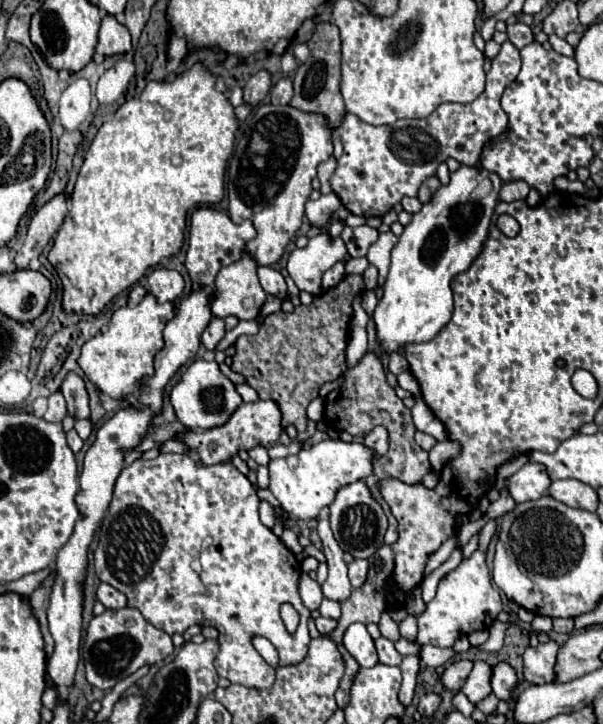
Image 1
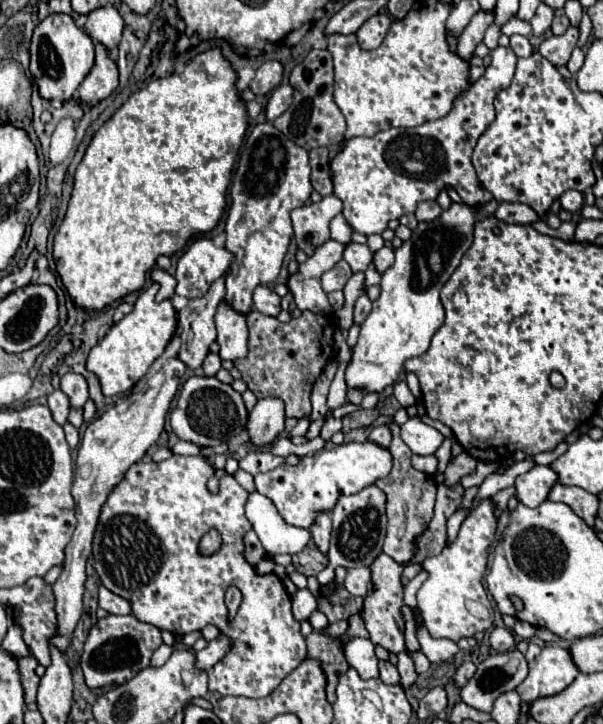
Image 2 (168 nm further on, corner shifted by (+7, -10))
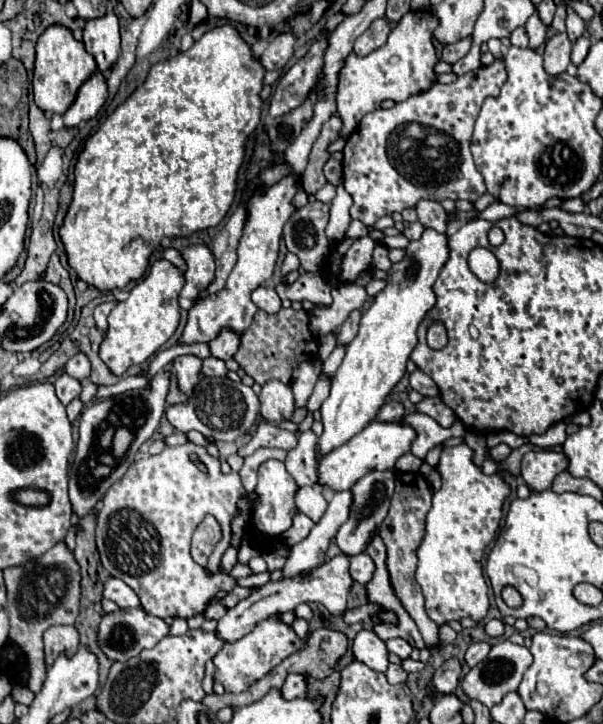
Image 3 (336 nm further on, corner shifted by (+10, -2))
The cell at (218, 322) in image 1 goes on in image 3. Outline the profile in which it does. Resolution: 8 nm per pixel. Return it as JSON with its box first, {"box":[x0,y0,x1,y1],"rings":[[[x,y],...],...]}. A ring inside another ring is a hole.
{"box":[203,358,227,376],"rings":[[[205,358],[203,360],[203,374],[205,376],[225,376],[227,368],[225,368],[225,362],[221,358]]]}

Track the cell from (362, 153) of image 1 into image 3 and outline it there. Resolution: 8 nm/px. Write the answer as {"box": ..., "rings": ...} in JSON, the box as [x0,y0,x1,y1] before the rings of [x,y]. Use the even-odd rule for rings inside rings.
{"box":[343,58,505,226],"rings":[[[497,58],[493,64],[479,66],[451,84],[435,84],[429,92],[411,96],[389,110],[369,112],[343,148],[343,182],[353,198],[351,218],[373,226],[381,216],[413,208],[421,198],[475,202],[483,196],[485,184],[475,168],[469,144],[483,100],[497,96],[505,78],[505,62]]]}

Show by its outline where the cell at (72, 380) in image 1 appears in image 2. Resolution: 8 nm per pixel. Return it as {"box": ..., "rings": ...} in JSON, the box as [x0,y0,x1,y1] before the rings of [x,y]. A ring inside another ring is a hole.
{"box":[60,372,88,408],"rings":[[[74,372],[64,374],[60,382],[60,390],[68,394],[72,408],[82,408],[84,402],[88,400],[88,384],[86,384],[86,378],[80,374],[74,374]]]}

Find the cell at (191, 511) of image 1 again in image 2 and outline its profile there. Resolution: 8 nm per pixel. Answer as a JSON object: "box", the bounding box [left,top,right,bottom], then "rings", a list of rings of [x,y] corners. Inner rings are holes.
{"box":[94,456,306,698],"rings":[[[172,456],[162,462],[136,462],[136,466],[128,470],[128,478],[116,486],[100,514],[94,534],[94,568],[110,592],[130,600],[132,614],[140,622],[154,624],[160,630],[180,636],[202,630],[206,624],[216,624],[222,634],[232,638],[232,650],[208,670],[210,692],[220,692],[222,696],[264,698],[306,658],[306,642],[300,634],[300,624],[292,616],[290,596],[280,578],[274,574],[258,576],[242,556],[242,538],[252,528],[244,516],[248,492],[232,476],[222,476],[220,494],[212,496],[206,490],[210,476],[214,476],[214,466],[206,456]],[[210,528],[216,528],[222,534],[224,546],[214,556],[204,558],[198,554],[198,542]],[[228,586],[238,586],[244,594],[234,618],[228,616],[224,604]]]}

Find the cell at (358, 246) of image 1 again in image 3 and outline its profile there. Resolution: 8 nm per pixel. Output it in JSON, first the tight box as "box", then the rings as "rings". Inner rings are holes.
{"box":[339,236,375,282],"rings":[[[369,236],[353,240],[351,248],[345,252],[341,262],[341,276],[339,276],[341,282],[353,282],[359,276],[359,272],[371,268],[373,246],[375,242]]]}

